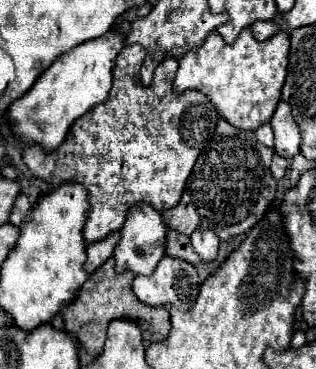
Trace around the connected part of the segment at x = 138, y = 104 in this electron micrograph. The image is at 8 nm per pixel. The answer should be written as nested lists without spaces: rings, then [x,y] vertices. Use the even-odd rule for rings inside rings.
[[[139,44],[125,46],[113,66],[113,88],[109,92],[109,98],[101,104],[97,104],[91,112],[81,116],[69,130],[65,142],[55,150],[47,152],[37,146],[27,146],[23,150],[23,160],[29,168],[29,172],[35,178],[41,178],[49,182],[51,186],[59,186],[65,180],[83,184],[89,194],[89,216],[83,228],[85,240],[99,242],[111,232],[119,230],[125,222],[127,210],[137,204],[145,202],[153,206],[157,212],[173,208],[181,200],[181,192],[185,190],[185,180],[189,178],[189,172],[193,170],[193,164],[199,156],[199,146],[209,140],[213,134],[213,128],[219,120],[213,104],[197,90],[189,90],[185,96],[177,96],[173,92],[173,80],[175,80],[175,58],[165,58],[157,68],[151,86],[143,86],[139,80],[139,70],[145,60],[145,50]]]

